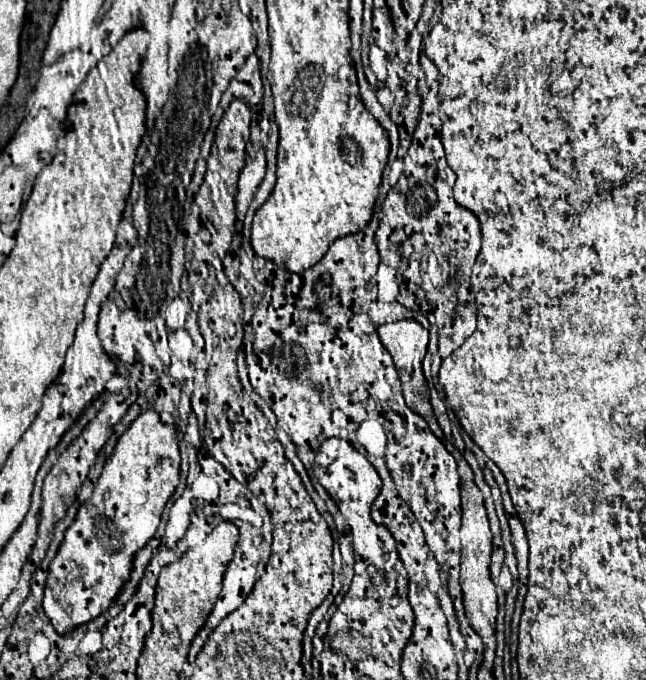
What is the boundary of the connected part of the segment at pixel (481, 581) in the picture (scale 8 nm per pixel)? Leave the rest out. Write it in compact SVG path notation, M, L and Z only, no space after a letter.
M458 457L458 475L460 475L460 495L462 495L462 507L460 507L460 585L462 585L462 603L464 603L464 615L470 623L470 627L482 635L486 643L486 627L488 623L496 623L496 601L498 601L498 589L492 583L488 575L488 565L490 565L490 553L492 553L492 533L488 529L488 517L486 517L486 507L482 497L478 495L474 487L474 475L470 465Z

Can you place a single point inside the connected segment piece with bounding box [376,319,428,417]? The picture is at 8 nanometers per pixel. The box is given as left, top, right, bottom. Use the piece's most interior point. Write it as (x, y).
(404, 341)

